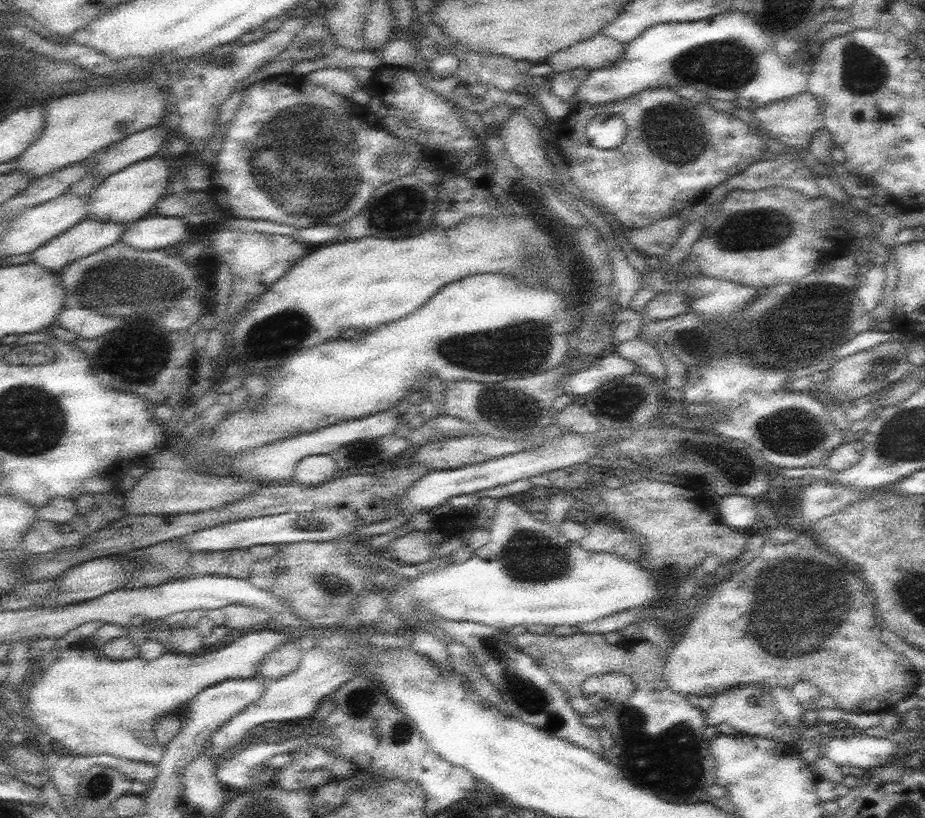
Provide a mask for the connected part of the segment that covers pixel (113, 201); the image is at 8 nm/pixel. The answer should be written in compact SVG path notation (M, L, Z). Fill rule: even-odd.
M154 155L131 164L108 176L108 178L96 187L91 196L91 207L88 219L100 219L115 223L133 223L141 218L154 214L154 208L158 201L167 194L168 181L172 176L172 166L162 156Z

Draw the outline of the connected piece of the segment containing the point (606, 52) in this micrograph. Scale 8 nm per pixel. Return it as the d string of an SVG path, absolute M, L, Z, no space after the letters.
M600 32L594 38L584 40L582 44L556 52L554 56L548 58L548 64L556 73L580 67L590 70L610 68L622 58L626 47L627 43Z

